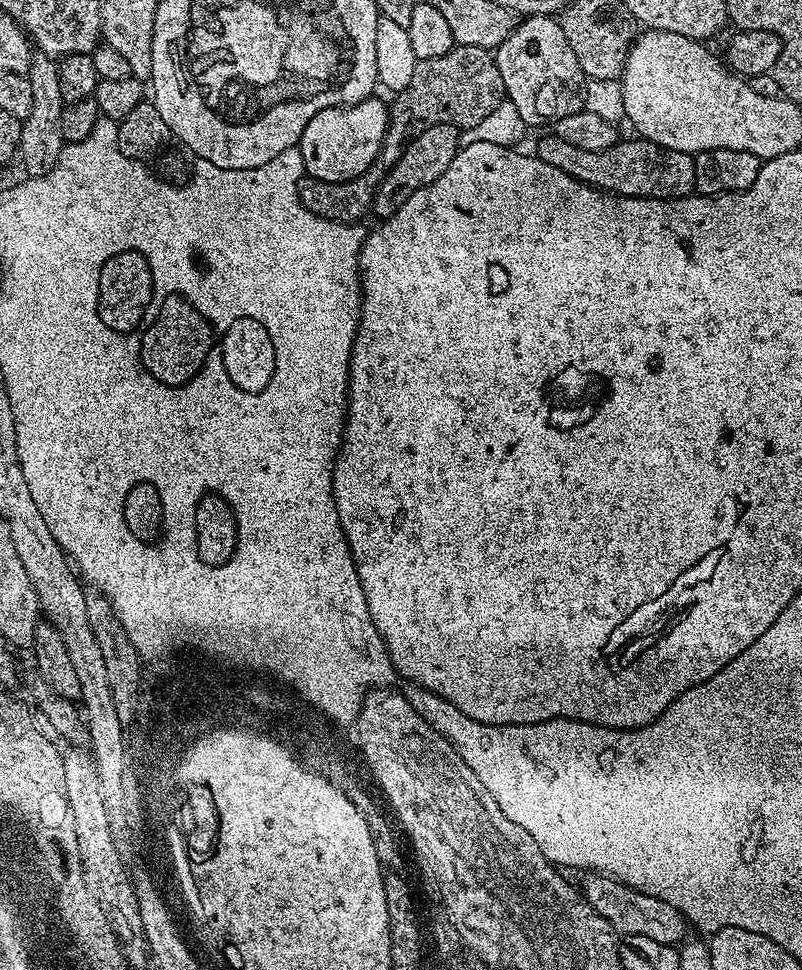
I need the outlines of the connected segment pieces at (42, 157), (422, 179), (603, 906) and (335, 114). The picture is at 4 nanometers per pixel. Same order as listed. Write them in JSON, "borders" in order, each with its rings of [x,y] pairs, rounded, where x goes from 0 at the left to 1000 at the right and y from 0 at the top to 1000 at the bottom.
{"borders":[[[[54,56],[41,57],[40,66],[32,75],[37,85],[37,93],[42,97],[42,105],[37,118],[27,125],[27,138],[25,139],[24,168],[30,168],[30,173],[36,182],[56,181],[64,173],[70,172],[72,163],[81,151],[77,138],[77,118],[82,110],[77,101],[75,88],[75,71],[69,61]]],[[[547,128],[526,134],[526,138],[517,140],[512,146],[504,152],[504,158],[496,163],[496,167],[484,177],[484,182],[471,192],[469,203],[464,205],[464,219],[483,225],[493,221],[498,214],[516,200],[516,196],[536,192],[541,184],[546,184],[566,167],[569,158],[576,152],[575,133],[564,128]]],[[[733,901],[726,914],[728,929],[748,944],[761,951],[763,957],[774,966],[804,965],[815,967],[815,971],[825,971],[839,975],[847,974],[854,968],[853,957],[855,947],[847,939],[825,926],[807,924],[766,903],[752,901]]],[[[460,101],[450,107],[428,111],[397,113],[397,118],[382,126],[372,152],[383,180],[401,188],[426,188],[449,181],[468,167],[479,149],[479,139],[484,137],[486,119],[485,108],[469,102]]]]}

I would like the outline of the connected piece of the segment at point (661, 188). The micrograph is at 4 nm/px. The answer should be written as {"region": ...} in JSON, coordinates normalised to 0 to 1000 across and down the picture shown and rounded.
{"region":[[[685,138],[670,146],[666,160],[728,190],[776,202],[812,202],[814,206],[848,206],[868,198],[864,158],[827,153],[802,142],[774,143],[759,154],[742,157],[713,149],[701,141]]]}

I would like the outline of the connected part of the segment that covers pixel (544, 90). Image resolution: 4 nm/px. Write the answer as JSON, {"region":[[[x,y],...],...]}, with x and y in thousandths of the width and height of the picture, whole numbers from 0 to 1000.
{"region":[[[661,16],[650,20],[636,36],[616,52],[621,76],[626,76],[630,100],[651,118],[655,130],[692,129],[695,124],[724,114],[728,108],[731,79],[706,43],[697,20]]]}

